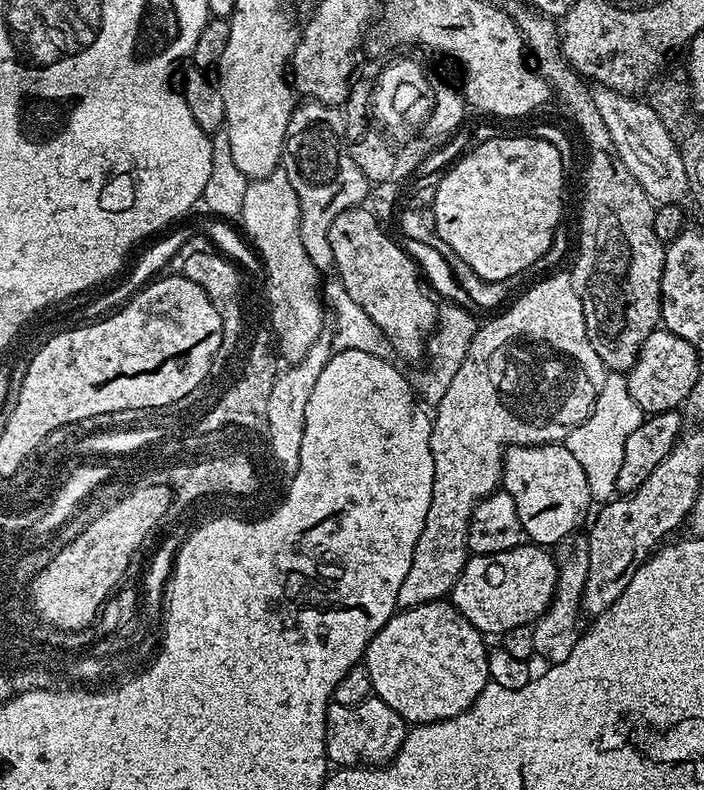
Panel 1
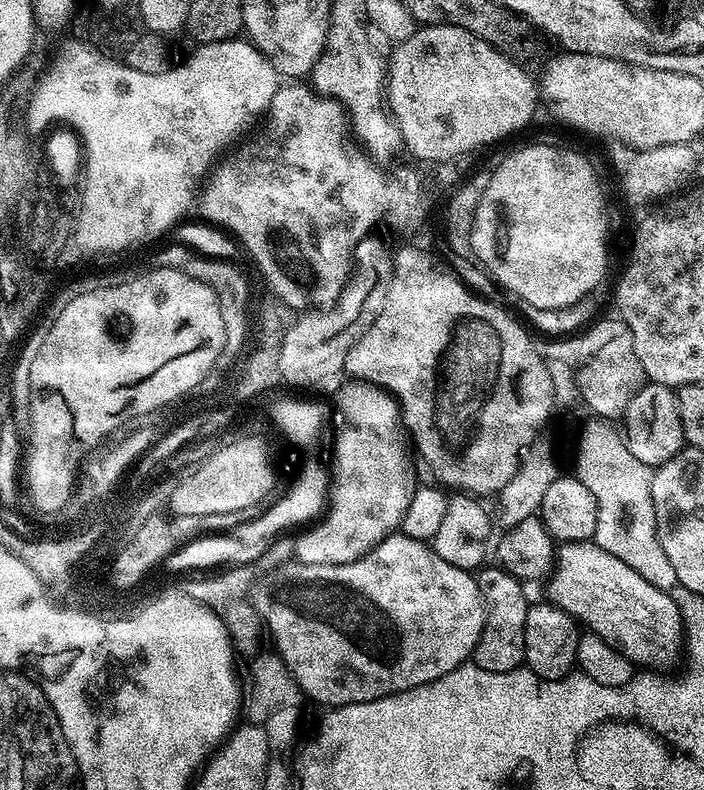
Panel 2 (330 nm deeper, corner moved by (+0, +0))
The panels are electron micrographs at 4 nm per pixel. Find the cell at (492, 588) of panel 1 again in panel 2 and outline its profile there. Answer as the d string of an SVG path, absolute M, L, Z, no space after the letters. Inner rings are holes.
M595 542L561 543L554 567L547 577L547 584L547 599L551 603L573 616L577 625L593 632L610 646L619 648L633 665L643 666L648 670L664 670L667 669L667 664L675 662L679 652L681 655L682 643L686 638L686 620L683 615L680 617L680 608L672 597L673 593L646 582L646 578L642 578L638 570L630 570L630 566L622 562L622 558L614 558L614 554L602 550L602 546Z

